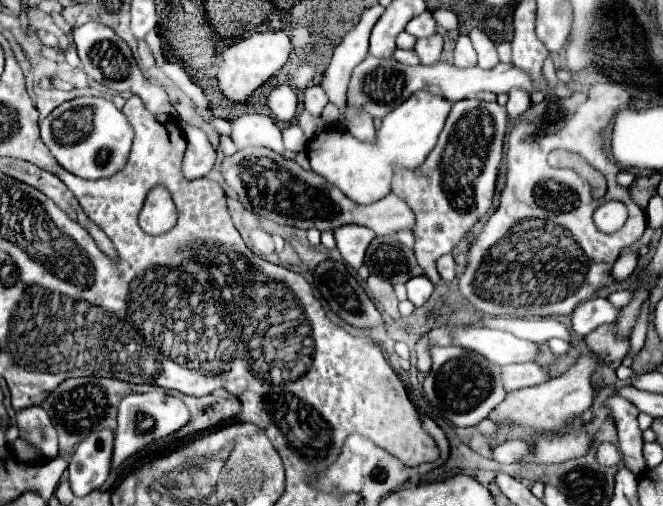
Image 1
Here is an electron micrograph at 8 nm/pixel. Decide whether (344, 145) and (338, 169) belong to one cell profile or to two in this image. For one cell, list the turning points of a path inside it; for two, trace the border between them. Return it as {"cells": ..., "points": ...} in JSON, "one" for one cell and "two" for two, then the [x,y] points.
{"cells":"one","points":[[343,164]]}

